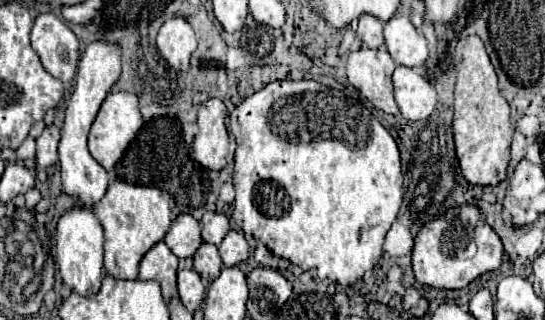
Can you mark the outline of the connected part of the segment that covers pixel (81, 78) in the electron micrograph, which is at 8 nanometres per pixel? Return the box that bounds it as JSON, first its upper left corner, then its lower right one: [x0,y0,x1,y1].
[58,42,120,208]

